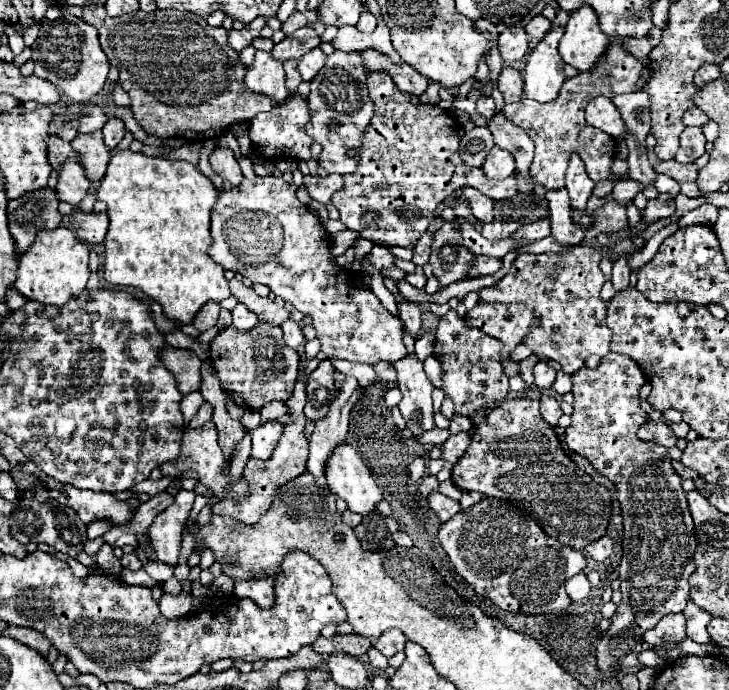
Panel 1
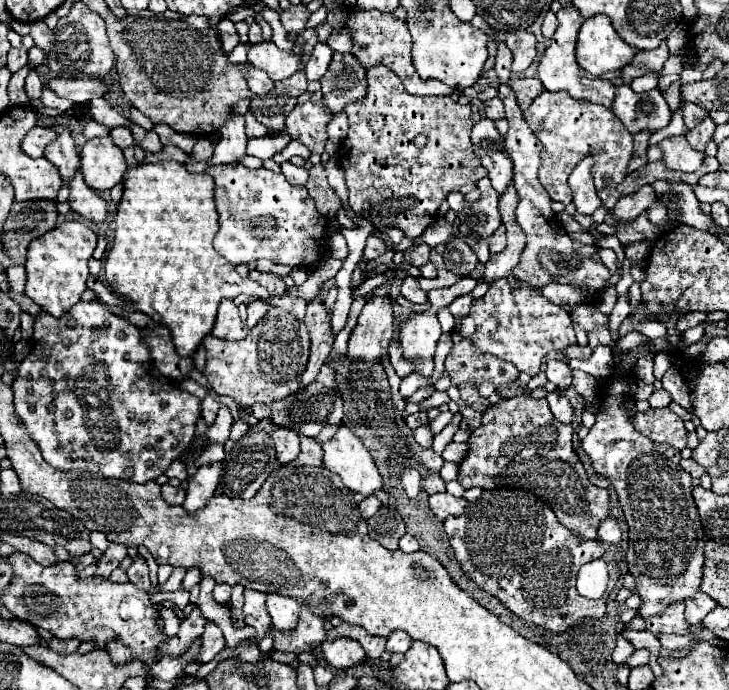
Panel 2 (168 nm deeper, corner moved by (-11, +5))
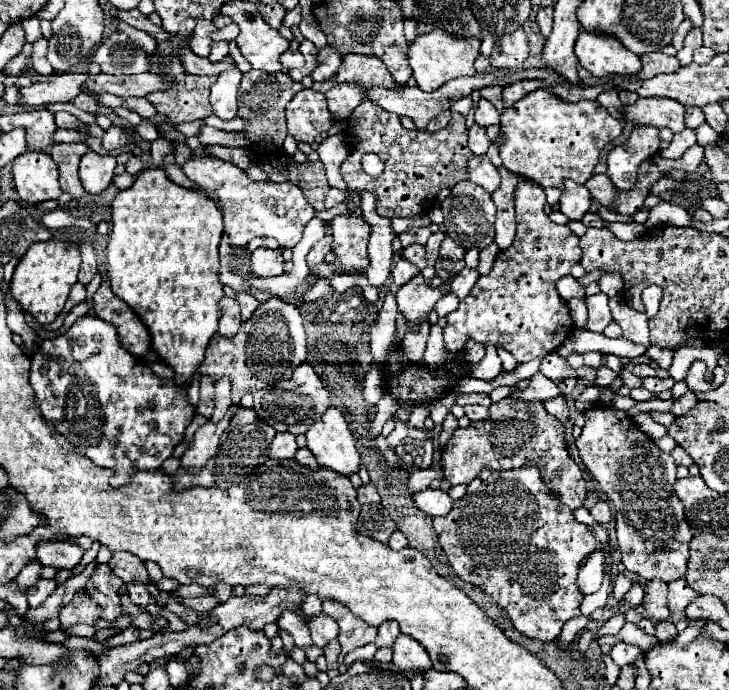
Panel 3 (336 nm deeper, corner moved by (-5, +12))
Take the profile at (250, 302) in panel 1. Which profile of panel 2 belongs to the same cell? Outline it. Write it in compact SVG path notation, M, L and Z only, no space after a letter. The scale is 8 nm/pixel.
M251 269L251 271L249 271L249 277L255 279L257 283L261 283L261 285L267 287L267 289L285 289L283 279L281 279L279 275L275 275L275 273L261 273L261 271L257 271L257 269Z

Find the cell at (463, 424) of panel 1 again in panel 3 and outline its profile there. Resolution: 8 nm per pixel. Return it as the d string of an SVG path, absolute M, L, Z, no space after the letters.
M469 404L469 406L465 406L465 416L467 416L469 420L485 420L487 408L483 408L483 406L479 406L479 404Z

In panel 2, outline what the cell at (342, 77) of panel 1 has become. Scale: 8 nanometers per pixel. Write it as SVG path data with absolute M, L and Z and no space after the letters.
M333 53L329 69L321 79L323 105L331 113L343 111L345 105L363 99L365 85L365 67L351 53Z

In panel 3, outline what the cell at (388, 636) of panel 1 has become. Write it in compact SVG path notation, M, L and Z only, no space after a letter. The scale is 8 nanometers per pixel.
M387 620L379 626L379 634L377 634L377 640L375 640L375 646L377 648L385 648L385 646L393 646L397 636L401 634L399 630L399 624L393 622L393 620Z

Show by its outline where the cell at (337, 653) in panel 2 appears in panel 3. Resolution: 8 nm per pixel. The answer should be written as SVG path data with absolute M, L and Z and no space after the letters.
M319 614L315 618L309 620L309 630L311 630L311 640L315 646L319 648L325 648L331 640L337 640L337 622L325 614Z

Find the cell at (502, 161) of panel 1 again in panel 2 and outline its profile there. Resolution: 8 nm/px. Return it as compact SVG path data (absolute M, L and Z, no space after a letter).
M493 153L493 155L487 155L481 159L481 165L489 171L489 179L491 179L491 185L497 193L503 193L507 189L507 185L511 183L513 179L513 163L509 159L507 153Z

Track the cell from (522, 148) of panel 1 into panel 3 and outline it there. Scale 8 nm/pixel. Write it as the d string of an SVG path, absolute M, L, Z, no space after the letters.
M521 178L515 188L517 236L507 250L499 252L491 272L477 280L469 296L459 302L459 308L447 314L445 348L449 354L461 356L465 342L475 340L505 348L521 364L533 358L543 358L571 334L573 320L567 302L555 294L555 282L569 274L581 260L581 248L579 238L569 226L551 222L543 210L545 204L545 190L539 184Z

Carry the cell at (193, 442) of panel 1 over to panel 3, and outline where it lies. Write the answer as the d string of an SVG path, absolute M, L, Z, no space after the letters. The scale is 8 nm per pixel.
M223 378L215 384L215 412L209 418L209 422L221 420L221 416L225 416L229 406L231 406L231 384L227 378Z

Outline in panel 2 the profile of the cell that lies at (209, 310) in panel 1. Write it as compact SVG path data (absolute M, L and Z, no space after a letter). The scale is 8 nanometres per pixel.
M223 299L219 305L219 313L217 313L217 321L213 327L213 335L219 339L231 339L231 341L239 341L249 333L247 325L241 321L237 305L231 299Z

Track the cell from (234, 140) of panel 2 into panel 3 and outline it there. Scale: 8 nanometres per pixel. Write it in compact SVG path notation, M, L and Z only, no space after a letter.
M227 70L221 72L217 82L211 86L211 106L213 114L219 116L223 122L229 122L237 116L237 90L241 84L241 72Z

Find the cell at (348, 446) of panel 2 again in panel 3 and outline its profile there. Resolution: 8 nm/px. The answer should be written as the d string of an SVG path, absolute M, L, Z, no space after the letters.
M329 406L327 412L307 430L307 448L317 462L339 474L359 472L361 458L355 448L353 434L339 408Z

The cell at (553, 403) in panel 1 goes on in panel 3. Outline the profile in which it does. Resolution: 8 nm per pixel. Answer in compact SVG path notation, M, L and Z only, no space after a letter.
M557 396L557 398L551 398L551 400L545 400L545 410L549 414L553 414L555 418L559 418L561 422L567 422L569 418L569 406L567 406L567 400L563 396Z

